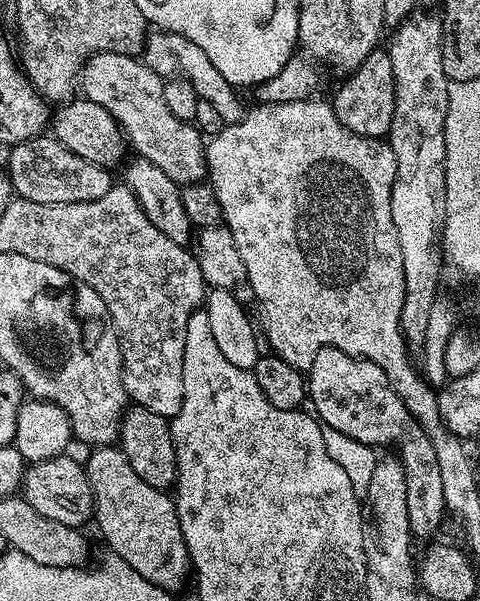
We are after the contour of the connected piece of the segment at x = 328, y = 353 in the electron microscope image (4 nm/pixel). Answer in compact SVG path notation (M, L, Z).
M326 346L321 348L321 352L317 352L313 364L305 371L305 381L310 405L315 405L314 413L324 427L344 433L345 436L374 448L399 442L397 457L403 463L407 477L412 539L433 537L443 522L443 516L448 513L436 449L422 426L412 418L407 405L389 384L385 371L364 358L355 358L352 354Z

